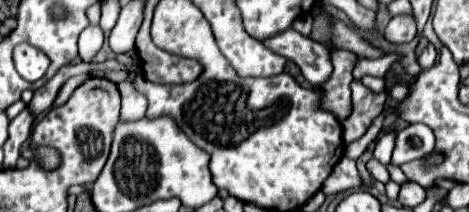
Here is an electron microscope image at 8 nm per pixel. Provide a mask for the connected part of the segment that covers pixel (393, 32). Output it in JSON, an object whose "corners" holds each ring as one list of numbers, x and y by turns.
{"corners":[[394,16,384,30,384,38,392,44,412,42,416,36,416,22,412,16]]}

